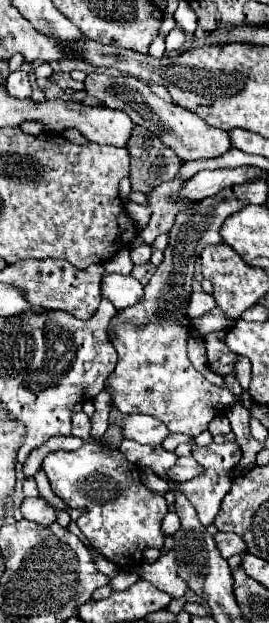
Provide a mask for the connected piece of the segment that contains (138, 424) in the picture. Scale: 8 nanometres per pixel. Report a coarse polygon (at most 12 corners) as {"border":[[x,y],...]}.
{"border":[[127,416],[123,436],[161,446],[171,432],[153,416]]}

